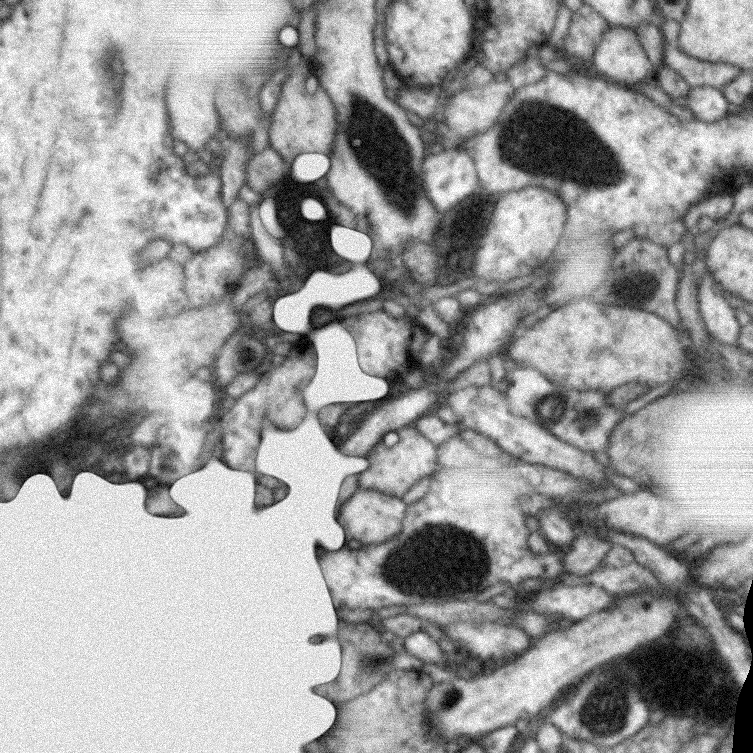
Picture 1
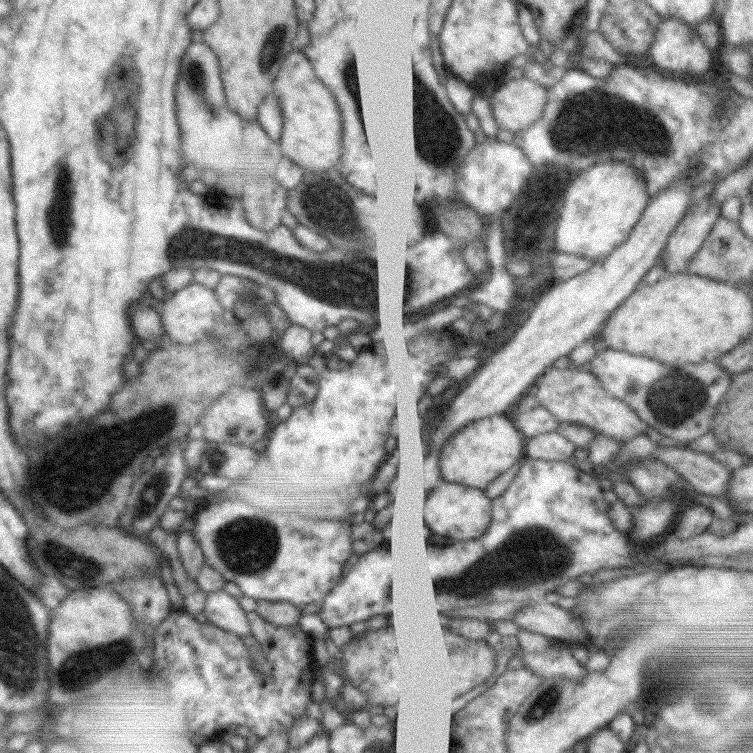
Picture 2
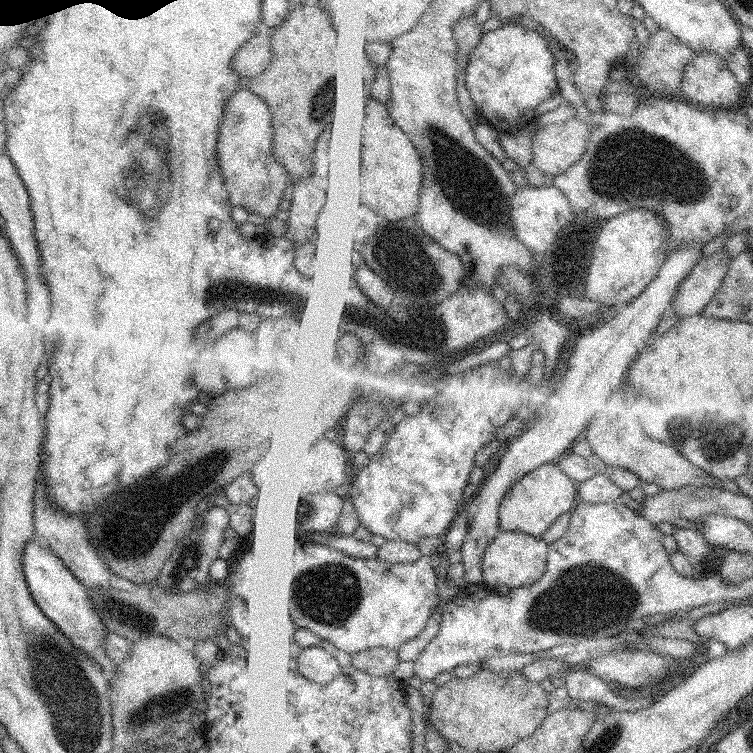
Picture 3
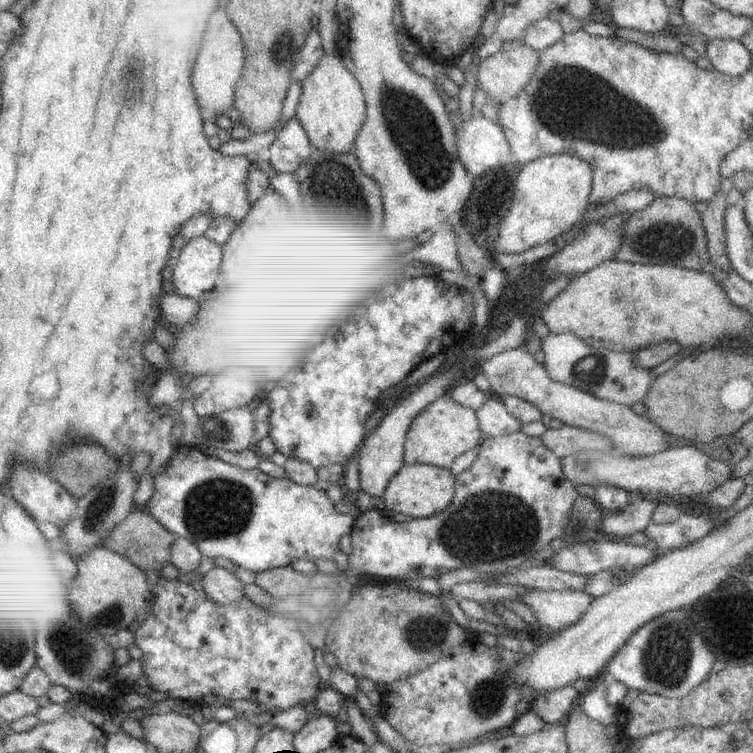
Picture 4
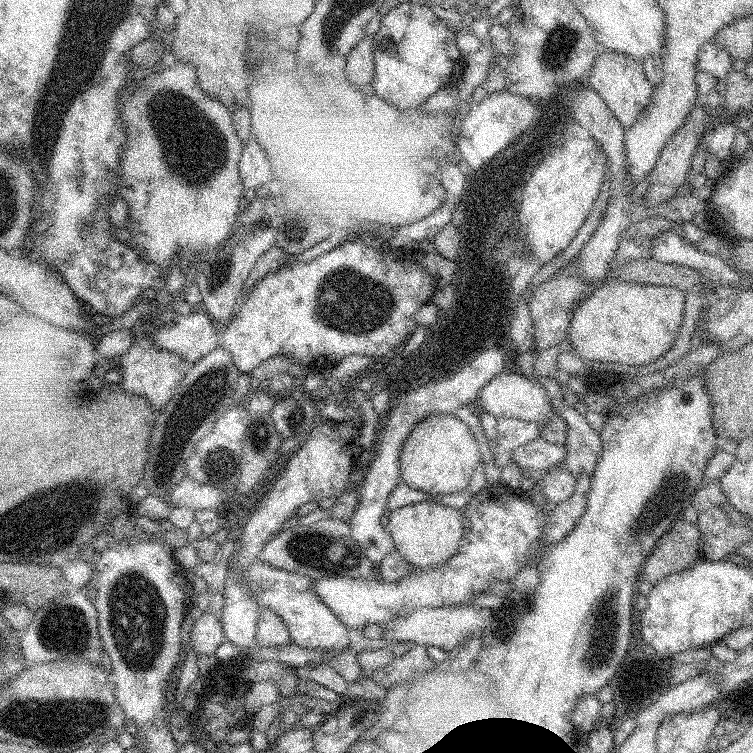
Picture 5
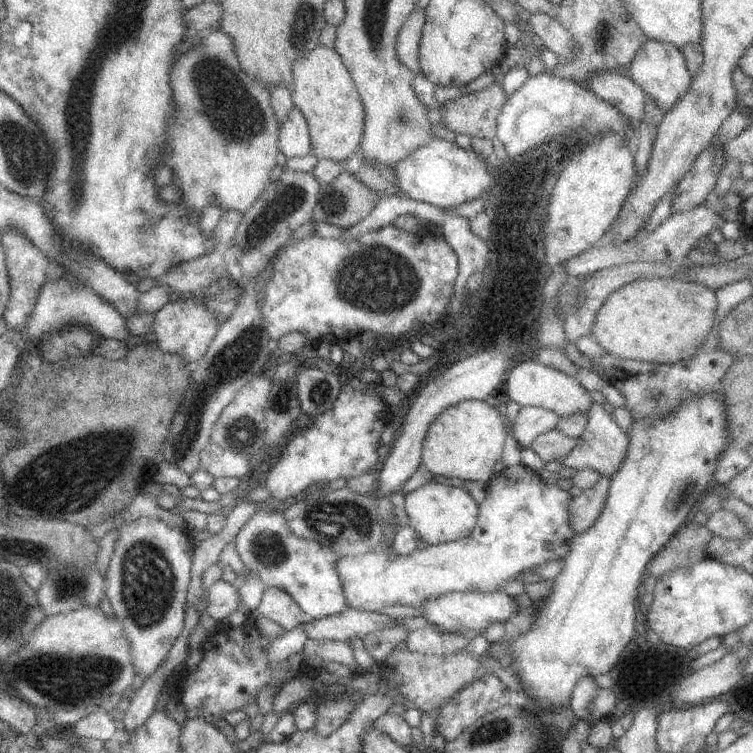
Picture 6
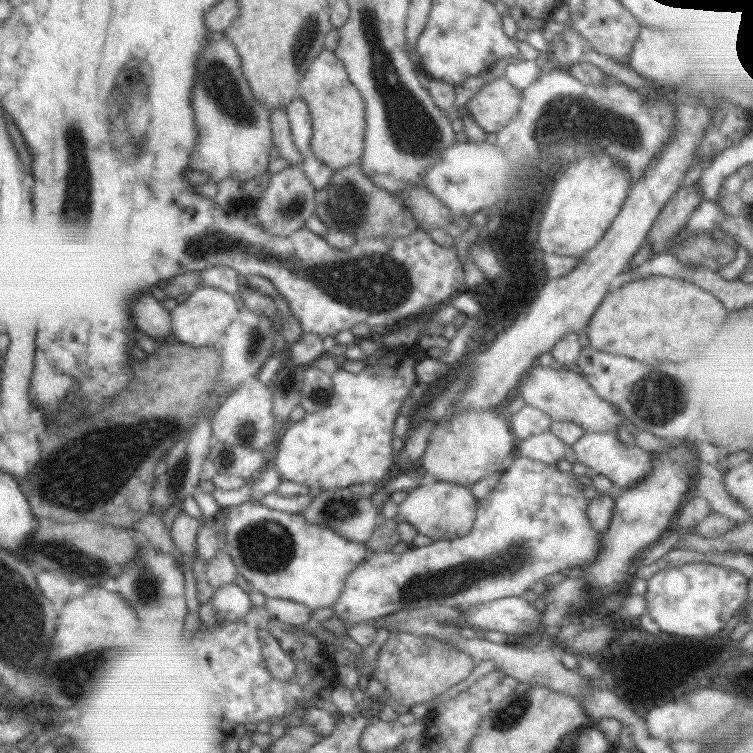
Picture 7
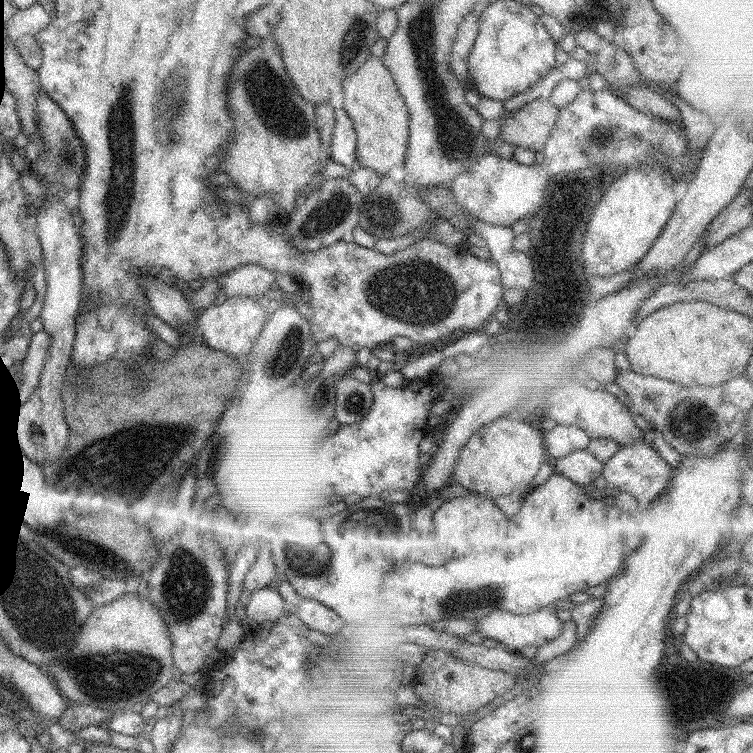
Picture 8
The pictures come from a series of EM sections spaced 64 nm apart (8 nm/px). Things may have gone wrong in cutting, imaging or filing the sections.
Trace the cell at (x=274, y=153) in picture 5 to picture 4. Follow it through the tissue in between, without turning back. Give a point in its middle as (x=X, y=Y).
(x=332, y=110)

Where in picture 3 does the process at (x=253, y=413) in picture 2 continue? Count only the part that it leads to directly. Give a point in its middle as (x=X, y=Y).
(x=321, y=470)

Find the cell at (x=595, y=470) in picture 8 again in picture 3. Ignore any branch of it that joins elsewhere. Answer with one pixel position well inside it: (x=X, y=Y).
(x=599, y=490)

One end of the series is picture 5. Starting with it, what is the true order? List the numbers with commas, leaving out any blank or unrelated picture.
5, 6, 8, 7, 2, 3, 1, 4

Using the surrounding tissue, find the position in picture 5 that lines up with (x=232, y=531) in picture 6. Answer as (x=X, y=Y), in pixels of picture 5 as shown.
(x=220, y=563)

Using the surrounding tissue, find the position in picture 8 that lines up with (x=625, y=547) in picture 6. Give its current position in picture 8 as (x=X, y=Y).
(x=665, y=568)

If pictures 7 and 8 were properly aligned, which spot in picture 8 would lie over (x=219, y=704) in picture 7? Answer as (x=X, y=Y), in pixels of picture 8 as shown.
(x=253, y=709)

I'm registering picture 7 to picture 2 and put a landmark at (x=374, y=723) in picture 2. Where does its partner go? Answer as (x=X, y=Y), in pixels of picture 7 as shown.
(x=398, y=723)

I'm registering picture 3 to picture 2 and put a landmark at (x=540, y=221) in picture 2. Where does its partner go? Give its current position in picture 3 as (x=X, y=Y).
(x=575, y=264)

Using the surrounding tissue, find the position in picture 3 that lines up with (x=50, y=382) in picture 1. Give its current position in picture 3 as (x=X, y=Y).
(x=142, y=442)

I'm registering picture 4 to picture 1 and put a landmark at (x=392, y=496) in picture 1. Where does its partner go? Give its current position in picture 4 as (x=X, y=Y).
(x=439, y=466)

